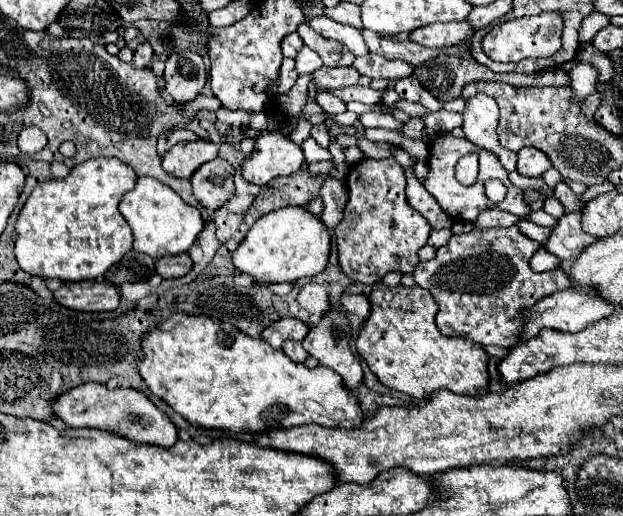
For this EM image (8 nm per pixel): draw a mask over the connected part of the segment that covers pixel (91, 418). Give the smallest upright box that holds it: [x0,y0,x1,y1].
[53,383,179,447]

